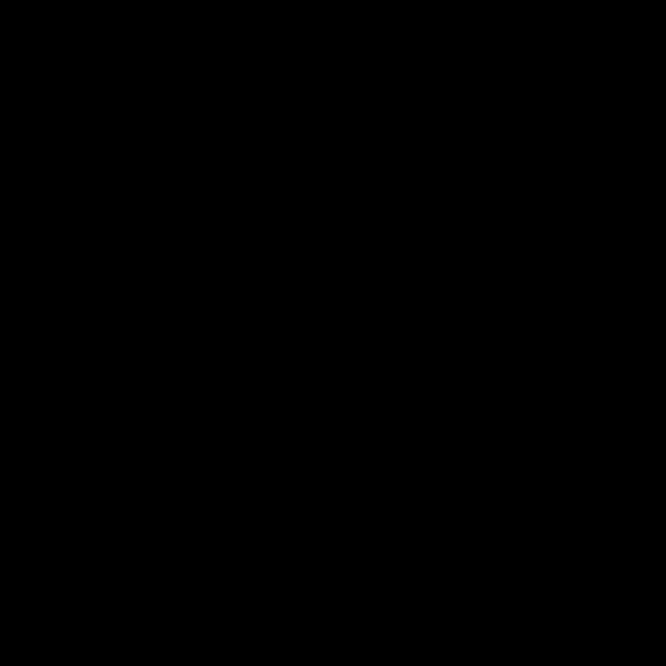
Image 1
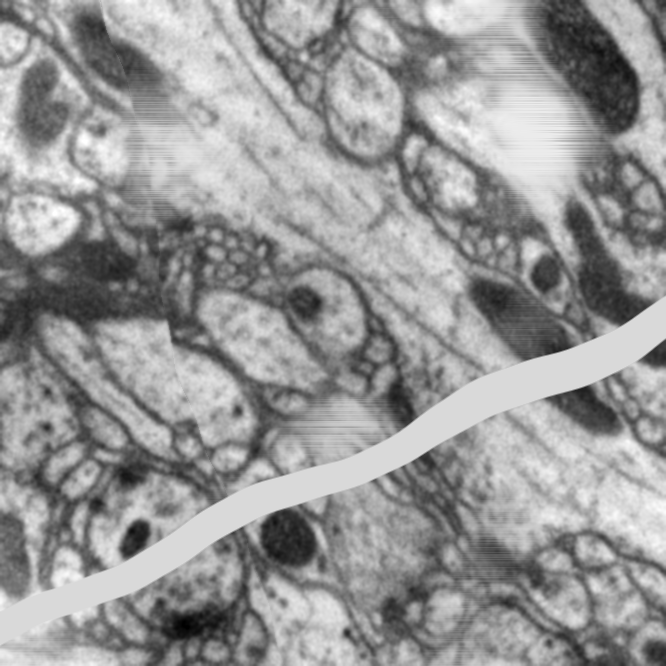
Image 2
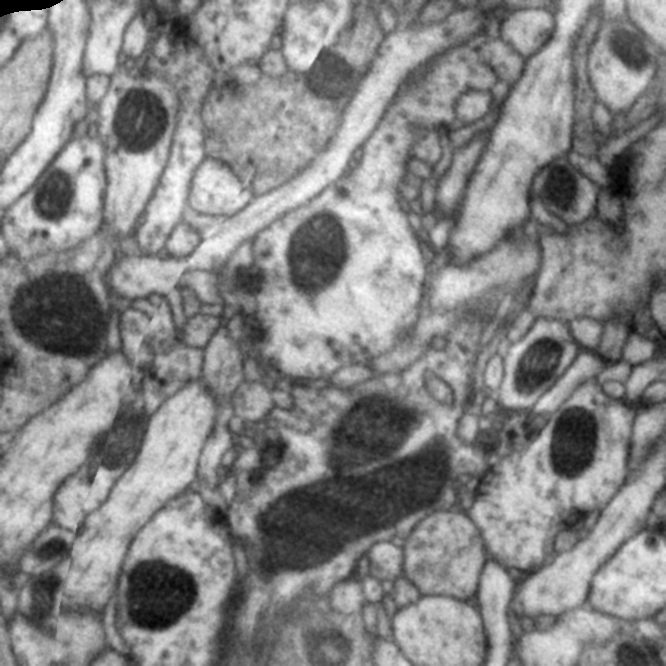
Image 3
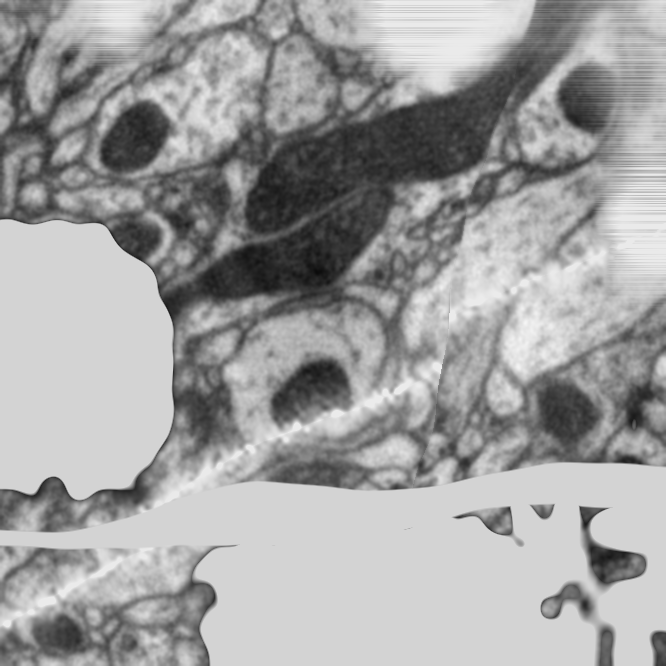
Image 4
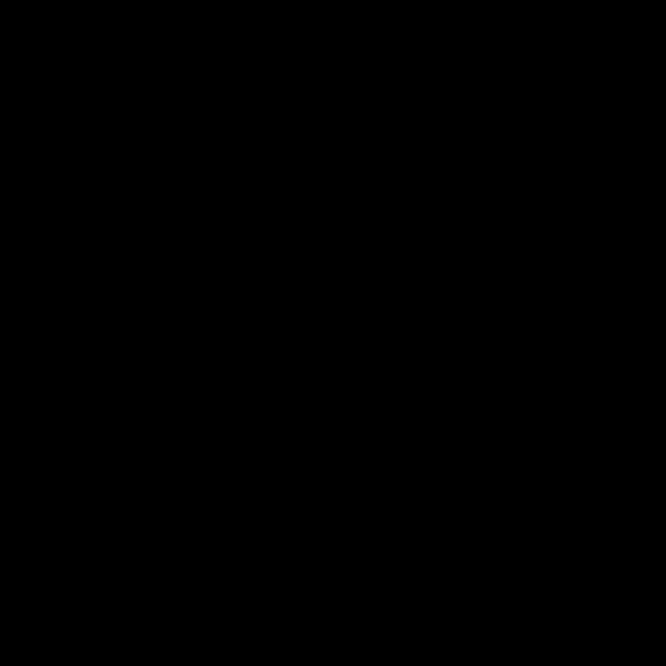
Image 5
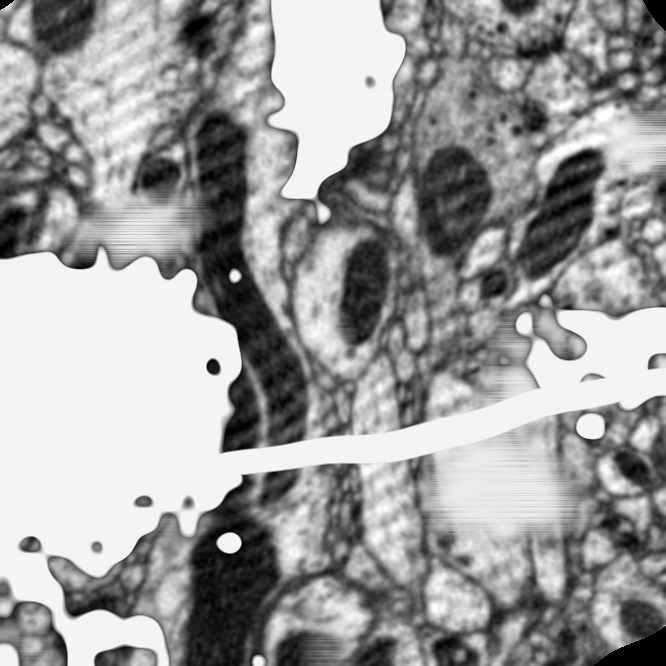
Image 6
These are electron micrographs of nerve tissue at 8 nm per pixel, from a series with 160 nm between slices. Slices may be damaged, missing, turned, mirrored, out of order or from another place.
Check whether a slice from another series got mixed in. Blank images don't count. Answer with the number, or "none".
none

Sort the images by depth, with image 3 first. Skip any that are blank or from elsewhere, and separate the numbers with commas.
3, 4, 6, 2

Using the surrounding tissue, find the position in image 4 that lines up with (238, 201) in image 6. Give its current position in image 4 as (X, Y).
(178, 320)

